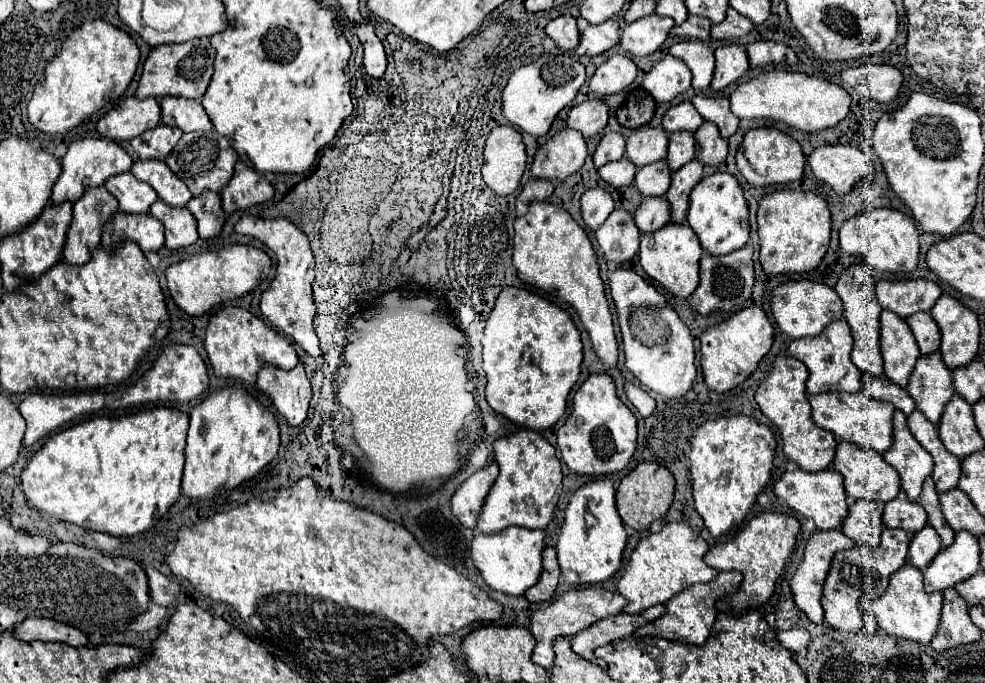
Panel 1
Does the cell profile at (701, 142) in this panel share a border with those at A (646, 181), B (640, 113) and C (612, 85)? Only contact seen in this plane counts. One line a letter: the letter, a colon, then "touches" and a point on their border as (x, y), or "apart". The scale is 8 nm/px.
A: apart
B: apart
C: apart

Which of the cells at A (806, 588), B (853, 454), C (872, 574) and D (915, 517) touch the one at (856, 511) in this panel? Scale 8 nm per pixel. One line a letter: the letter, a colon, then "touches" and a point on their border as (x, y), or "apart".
A: touches (848, 536)
B: touches (871, 500)
C: touches (871, 547)
D: touches (882, 515)

